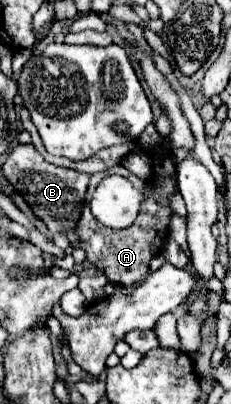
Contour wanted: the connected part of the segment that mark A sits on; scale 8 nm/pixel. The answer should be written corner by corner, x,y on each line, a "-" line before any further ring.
115,166
103,174
93,174
89,188
87,188
87,196
85,196
85,208
79,220
79,226
75,230
75,234
81,238
81,248
87,252
87,260
91,264
95,264
99,270
105,270
105,274
109,276
111,282
115,284
123,284
123,286
133,286
141,280
145,280
145,276
149,274
149,260
153,256
157,256
161,252
161,246
167,238
167,230
169,230
169,218
171,218
171,210
167,206
159,206
157,202
153,202
151,198
145,198
139,210
139,216
135,218
135,222
127,228
127,230
111,230
105,228
103,224
99,224
99,220
91,214
89,210
89,198
93,194
93,190
97,188
97,184
109,176
109,174
121,174
125,178
131,178
131,184
141,190
143,194
147,194
147,186
143,180
139,180
137,176
133,176
127,168
123,166

